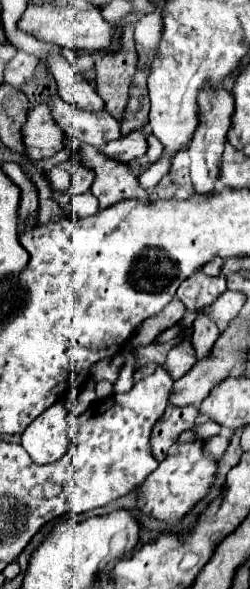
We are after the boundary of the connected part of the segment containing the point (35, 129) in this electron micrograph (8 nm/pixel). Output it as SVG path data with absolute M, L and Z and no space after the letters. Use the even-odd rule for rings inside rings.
M39 104L27 114L27 122L23 126L23 142L27 146L27 154L33 160L43 160L55 156L65 148L63 128L51 116L49 104Z

